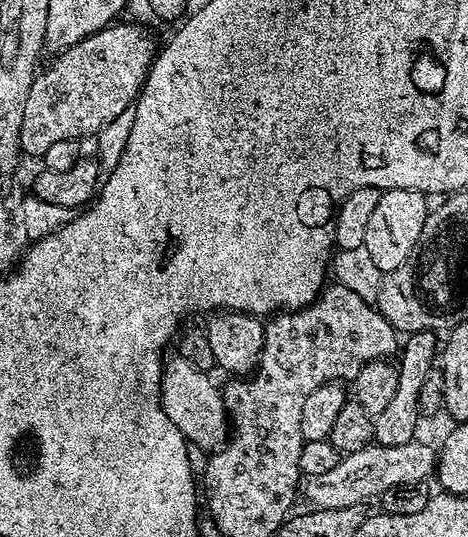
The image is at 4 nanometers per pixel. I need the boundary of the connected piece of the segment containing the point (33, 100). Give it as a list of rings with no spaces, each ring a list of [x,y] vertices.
[[[113,22],[100,32],[87,36],[82,42],[63,49],[57,55],[60,57],[44,73],[41,71],[35,77],[26,98],[25,120],[21,126],[20,147],[25,157],[43,157],[54,142],[83,141],[84,136],[95,137],[105,126],[135,105],[140,87],[143,86],[158,51],[158,44],[152,41],[151,34],[142,25],[120,23]]]

